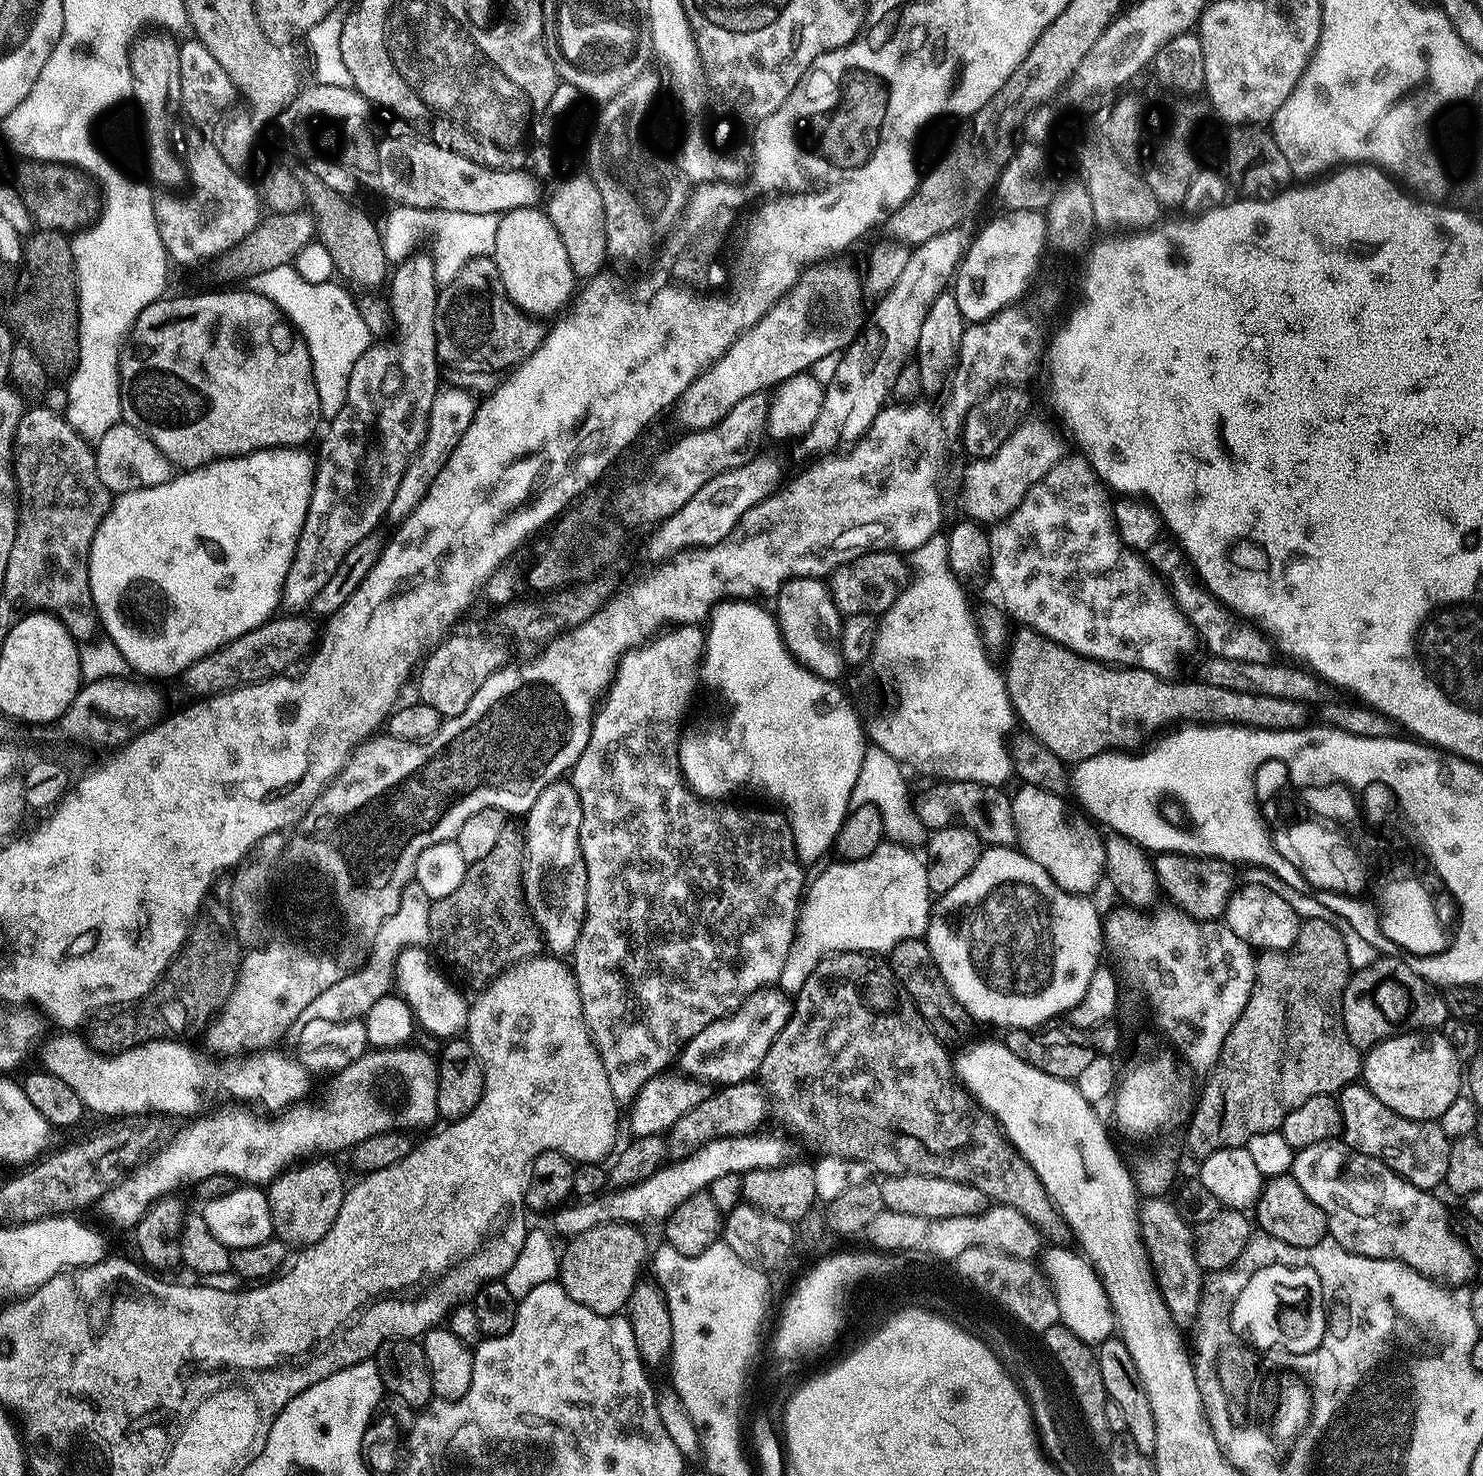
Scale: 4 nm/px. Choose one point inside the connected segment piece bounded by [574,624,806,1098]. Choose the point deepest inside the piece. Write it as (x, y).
(690, 907)

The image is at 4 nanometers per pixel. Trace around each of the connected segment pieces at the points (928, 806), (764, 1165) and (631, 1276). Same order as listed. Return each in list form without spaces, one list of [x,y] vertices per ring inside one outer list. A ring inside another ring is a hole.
[[[944,780],[932,782],[928,789],[914,800],[918,818],[925,829],[951,828],[957,822],[971,826],[990,846],[1012,846],[1016,844],[1016,827],[1012,817],[1012,801],[1009,793],[996,788],[995,783],[983,784],[970,780]]]
[[[724,1136],[722,1139],[711,1140],[706,1146],[690,1156],[673,1161],[672,1165],[663,1165],[655,1174],[646,1179],[646,1212],[648,1214],[667,1214],[677,1208],[686,1198],[696,1192],[711,1187],[714,1178],[728,1173],[743,1175],[752,1169],[768,1169],[789,1163],[795,1156],[795,1148],[776,1136]]]
[[[607,1222],[578,1233],[567,1241],[568,1246],[560,1254],[558,1282],[572,1301],[599,1316],[617,1315],[627,1307],[646,1252],[639,1232],[630,1223]]]

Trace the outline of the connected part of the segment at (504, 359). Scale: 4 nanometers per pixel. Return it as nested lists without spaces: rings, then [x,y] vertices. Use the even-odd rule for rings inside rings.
[[[473,258],[457,274],[451,285],[436,298],[436,359],[441,365],[449,364],[460,372],[488,372],[491,368],[511,370],[521,364],[543,342],[546,328],[539,319],[533,318],[523,309],[513,304],[503,287],[493,279],[497,275],[495,263],[491,259]]]

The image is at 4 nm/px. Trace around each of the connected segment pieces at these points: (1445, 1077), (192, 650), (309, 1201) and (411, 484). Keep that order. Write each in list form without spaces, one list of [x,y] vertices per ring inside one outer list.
[[[1401,1031],[1399,1034],[1389,1036],[1387,1040],[1381,1040],[1373,1048],[1367,1049],[1362,1060],[1362,1080],[1378,1098],[1378,1102],[1386,1102],[1386,1106],[1390,1106],[1394,1114],[1402,1114],[1402,1118],[1411,1120],[1439,1121],[1440,1116],[1446,1114],[1450,1102],[1454,1102],[1454,1098],[1462,1095],[1460,1067],[1462,1067],[1462,1061],[1456,1055],[1454,1046],[1444,1037],[1443,1031]]]
[[[300,446],[264,448],[261,452],[250,453],[249,456],[233,456],[226,460],[216,460],[213,464],[205,464],[202,468],[184,470],[173,475],[172,480],[165,484],[153,488],[135,488],[133,492],[115,497],[92,539],[92,548],[88,551],[88,573],[92,605],[96,608],[99,627],[102,630],[104,627],[103,635],[112,640],[114,646],[118,646],[118,650],[122,650],[129,669],[136,671],[137,668],[141,672],[139,675],[144,678],[179,677],[192,663],[206,658],[240,635],[273,619],[274,613],[280,608],[280,595],[284,589],[286,574],[290,570],[290,562],[296,553],[302,526],[306,522],[318,473],[317,461],[312,461],[311,454],[303,452],[304,450]]]
[[[316,1158],[311,1162],[289,1167],[267,1185],[266,1195],[275,1239],[281,1240],[289,1249],[303,1250],[318,1242],[326,1234],[326,1230],[334,1226],[334,1218],[338,1218],[346,1183],[340,1177],[339,1170],[328,1160],[331,1159]]]
[[[454,386],[439,387],[431,403],[430,414],[427,420],[427,433],[411,464],[403,474],[402,481],[398,484],[398,490],[394,496],[394,502],[389,506],[387,515],[400,510],[404,517],[413,511],[425,497],[426,490],[438,476],[442,466],[448,464],[449,454],[454,446],[461,440],[470,422],[476,413],[478,402],[476,398],[462,388]]]

